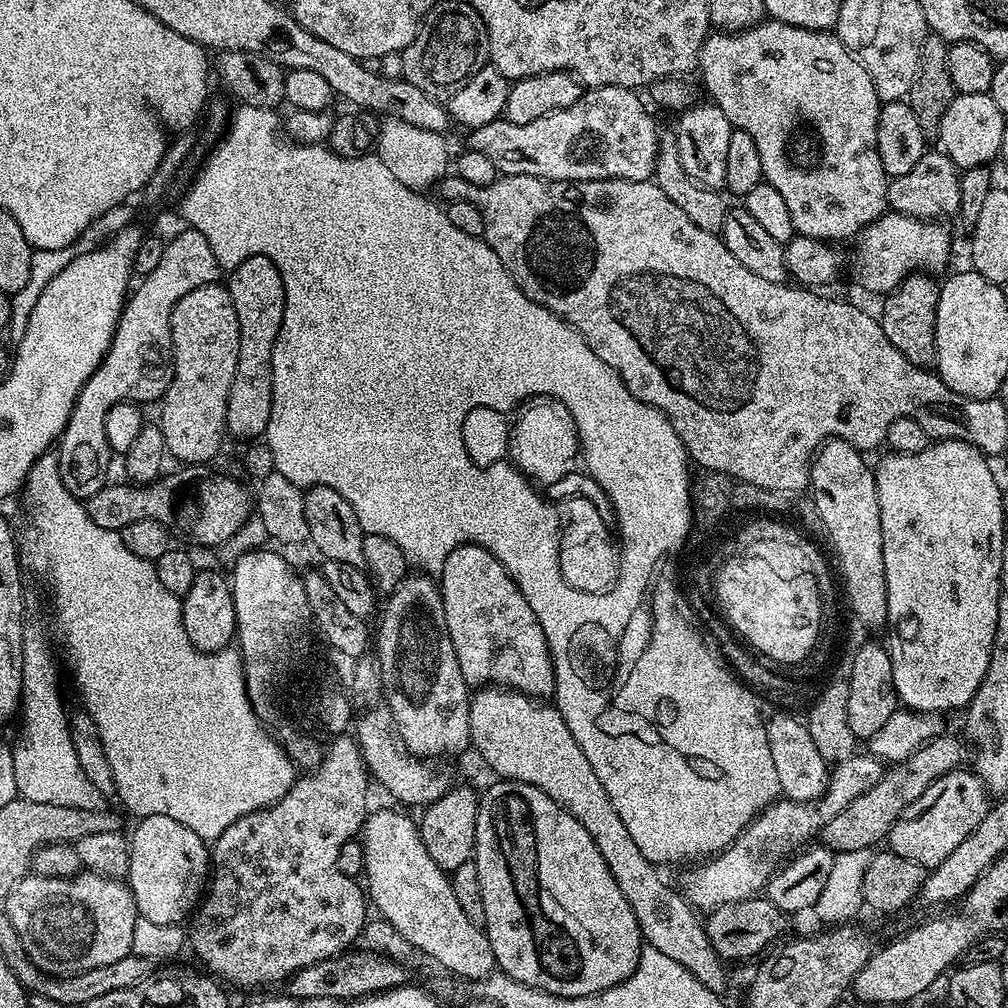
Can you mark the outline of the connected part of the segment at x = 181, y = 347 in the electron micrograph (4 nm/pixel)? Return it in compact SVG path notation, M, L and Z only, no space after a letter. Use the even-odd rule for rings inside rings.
M223 283L203 284L183 296L174 306L170 321L172 342L172 381L159 401L158 423L166 438L169 457L177 456L181 465L207 465L220 452L226 441L226 406L230 398L230 386L238 370L240 327L234 302Z

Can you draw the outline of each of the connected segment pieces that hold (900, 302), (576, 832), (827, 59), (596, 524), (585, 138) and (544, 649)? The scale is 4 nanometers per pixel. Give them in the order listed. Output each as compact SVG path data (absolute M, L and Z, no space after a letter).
M913 272L903 282L883 297L884 309L878 312L878 319L886 338L915 368L931 369L936 362L936 315L940 284L931 275Z
M503 778L495 782L497 784L490 785L480 796L474 859L478 870L482 906L486 906L486 922L483 927L494 950L497 969L526 986L539 988L555 996L592 996L596 992L605 992L607 988L613 988L623 980L628 980L640 961L642 951L640 927L634 918L634 910L630 910L630 902L622 898L622 890L618 890L618 882L614 882L614 874L610 874L610 866L606 866L602 854L598 854L598 846L594 846L594 838L586 834L586 826L582 826L578 818L571 816L562 805L554 802L533 784L523 784L517 780Z
M765 18L752 28L741 32L713 31L704 39L700 47L700 59L698 61L698 73L704 79L704 88L708 91L707 99L718 105L722 114L731 122L733 129L750 134L754 138L754 146L758 146L758 158L762 158L762 170L764 180L786 202L790 210L790 218L794 222L797 233L809 236L812 240L821 242L833 242L832 240L848 240L859 237L869 224L874 223L879 216L883 216L888 208L888 182L889 177L882 166L882 158L878 158L878 146L876 135L878 134L878 114L880 113L881 100L874 90L874 82L870 74L853 56L852 52L840 40L840 37L831 31L819 32L818 30L806 30L798 26L790 26L781 20Z
M570 497L563 501L560 529L560 569L562 578L574 590L590 594L606 592L616 582L620 571L618 544L614 532L607 528L599 510L584 497Z
M602 86L601 88L589 88L581 91L580 100L574 102L574 106L566 106L566 110L558 110L546 114L542 118L537 118L535 122L525 124L515 124L507 118L501 118L494 122L486 122L486 126L478 126L467 133L468 148L478 150L478 154L486 154L490 162L494 162L497 173L506 176L533 176L543 180L567 180L575 182L577 180L652 180L656 170L656 156L660 153L660 133L661 129L656 128L656 120L648 113L648 108L639 100L637 93L631 88L622 86Z
M477 544L458 545L446 558L438 574L438 587L446 614L446 630L450 634L450 642L454 642L454 654L469 689L503 686L533 698L548 698L555 693L556 671L546 634L534 610L530 610L530 602L526 602L522 590L518 590L514 578L510 578L502 562L498 562L498 558L494 558L490 550Z

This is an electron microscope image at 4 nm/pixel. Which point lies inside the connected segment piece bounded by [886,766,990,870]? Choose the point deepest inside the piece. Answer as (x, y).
(928, 831)

